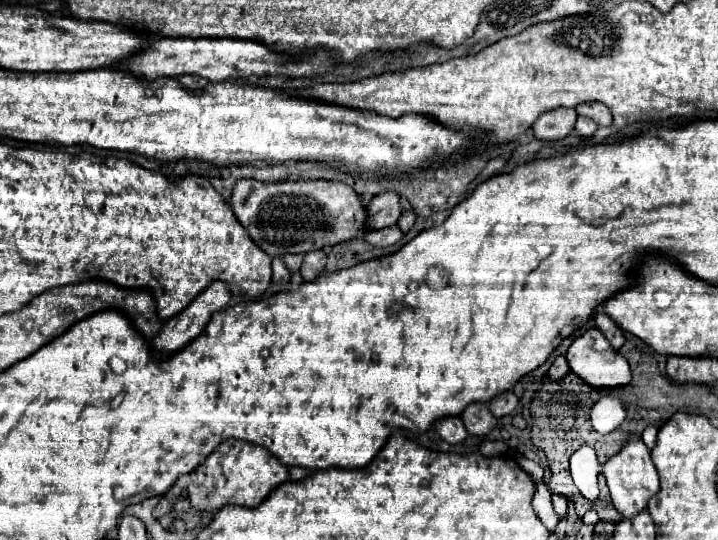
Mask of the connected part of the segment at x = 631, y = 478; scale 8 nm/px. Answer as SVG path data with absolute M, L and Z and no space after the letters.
M630 436L624 442L624 446L620 448L620 452L616 452L606 464L602 464L602 474L606 476L612 502L616 506L616 510L622 514L622 518L630 518L630 516L638 514L640 510L644 510L646 504L648 504L648 500L660 488L660 484L658 484L658 472L656 472L656 468L652 464L650 450L642 442L640 436Z

